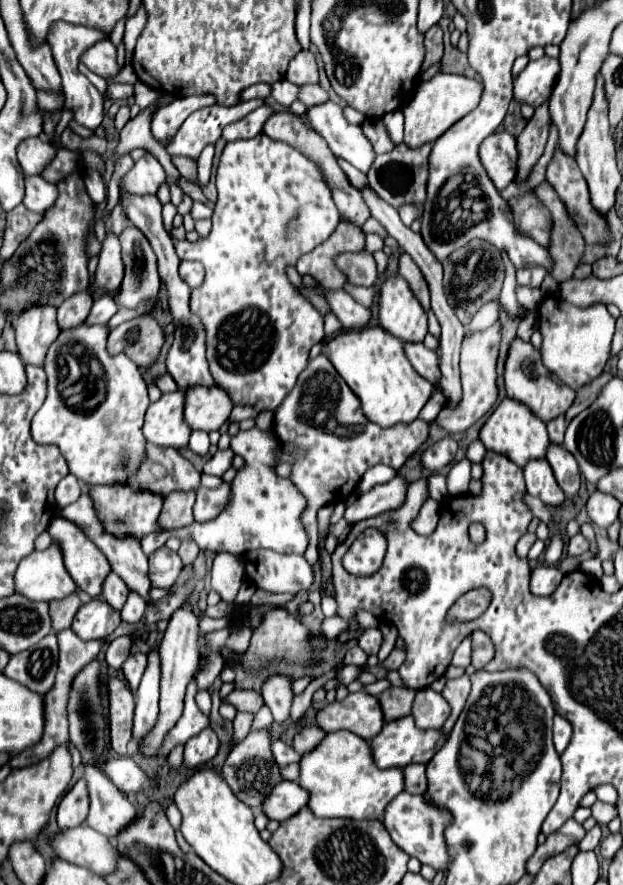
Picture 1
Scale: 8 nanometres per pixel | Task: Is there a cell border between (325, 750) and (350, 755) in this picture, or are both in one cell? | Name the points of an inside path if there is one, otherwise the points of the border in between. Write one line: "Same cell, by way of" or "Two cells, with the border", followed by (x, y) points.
Same cell, by way of (338, 749)

